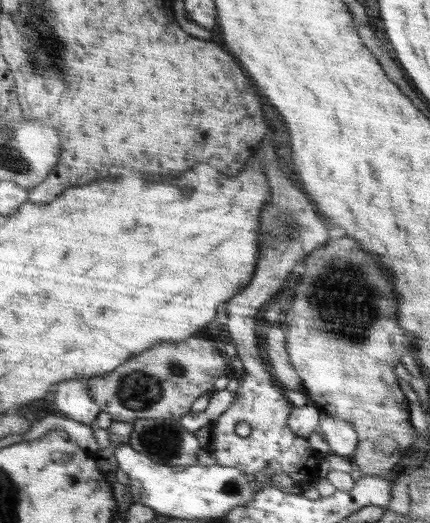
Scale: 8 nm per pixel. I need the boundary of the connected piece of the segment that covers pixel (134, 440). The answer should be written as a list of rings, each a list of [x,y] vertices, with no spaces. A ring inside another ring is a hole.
[[[137,419],[133,422],[130,445],[134,451],[147,455],[152,461],[170,467],[188,467],[197,463],[200,443],[194,432],[186,430],[179,420],[175,419]]]

